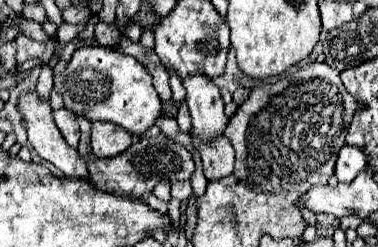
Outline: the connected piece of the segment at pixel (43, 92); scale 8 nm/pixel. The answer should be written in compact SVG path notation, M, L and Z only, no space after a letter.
M43 63L39 80L36 86L36 92L42 96L44 100L49 100L49 93L53 88L53 69L46 63Z

